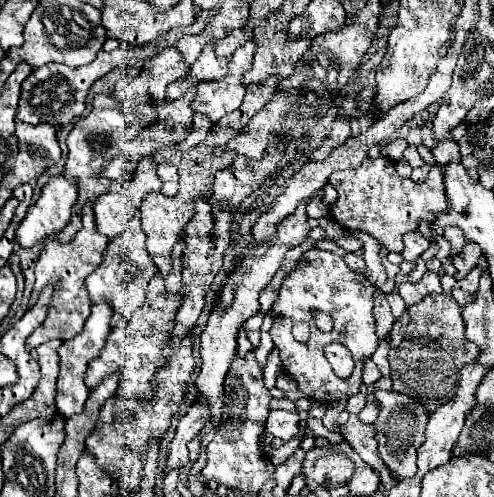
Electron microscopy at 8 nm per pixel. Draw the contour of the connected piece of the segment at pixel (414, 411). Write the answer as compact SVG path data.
M374 390L374 394L382 404L380 416L376 420L378 452L380 452L382 460L386 462L386 466L398 476L398 480L412 478L416 474L416 448L424 442L424 428L428 422L426 408L420 402L416 402L414 398L400 394L400 392Z

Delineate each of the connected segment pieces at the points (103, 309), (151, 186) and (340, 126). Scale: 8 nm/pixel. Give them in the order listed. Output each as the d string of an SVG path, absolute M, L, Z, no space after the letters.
M100 300L98 304L92 304L92 312L84 324L84 330L74 336L72 340L64 342L62 348L58 348L58 354L60 354L60 376L58 376L58 392L56 392L56 408L62 416L70 416L70 414L78 414L82 412L84 408L84 402L90 394L90 388L86 386L84 378L86 378L86 368L88 368L88 362L92 358L98 356L100 348L104 346L106 342L106 336L110 332L110 320L112 320L112 308L110 304L106 304L106 300Z
M148 154L138 162L138 168L134 170L132 178L128 178L126 182L114 182L104 200L102 196L94 200L98 232L110 238L122 234L124 222L138 212L144 194L160 188L162 180L156 174L156 164L152 160L152 154Z
M336 120L334 126L332 126L332 130L328 132L324 144L322 144L318 150L312 152L310 160L322 160L322 158L326 158L326 156L330 154L330 150L332 150L334 146L342 144L346 138L350 138L350 124L344 124L342 120Z

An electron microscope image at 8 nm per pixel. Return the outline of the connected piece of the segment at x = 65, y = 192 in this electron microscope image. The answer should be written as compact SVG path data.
M64 174L54 176L44 188L36 204L28 208L26 218L16 230L20 246L34 246L46 236L62 230L72 216L72 206L78 198L78 186L74 180L66 180Z

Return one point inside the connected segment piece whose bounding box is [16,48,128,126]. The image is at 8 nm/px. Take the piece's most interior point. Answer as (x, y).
(55, 93)

